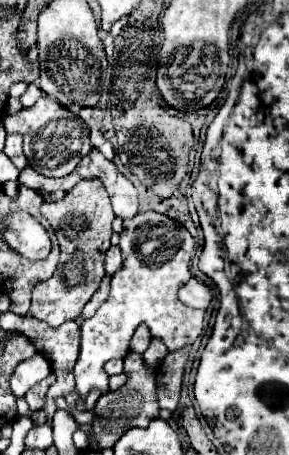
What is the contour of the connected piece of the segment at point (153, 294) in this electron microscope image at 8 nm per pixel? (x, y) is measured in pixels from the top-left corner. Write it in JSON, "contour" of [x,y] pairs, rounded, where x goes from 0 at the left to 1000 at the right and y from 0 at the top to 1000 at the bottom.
{"contour":[[[512,462],[429,484],[415,549],[422,589],[388,607],[374,659],[318,699],[291,703],[277,721],[277,782],[256,804],[270,905],[298,901],[298,870],[318,857],[374,862],[374,822],[360,818],[360,800],[388,787],[429,787],[443,778],[450,743],[478,712],[505,712],[519,734],[561,743],[581,769],[664,756],[685,738],[699,738],[706,681],[651,677],[609,651],[616,629],[657,615],[657,571],[671,554],[664,514],[588,475]]]}

